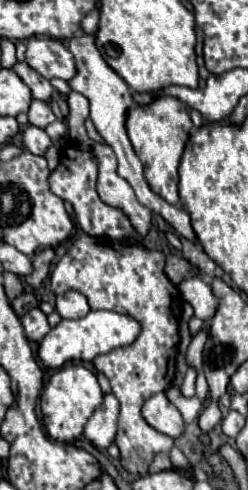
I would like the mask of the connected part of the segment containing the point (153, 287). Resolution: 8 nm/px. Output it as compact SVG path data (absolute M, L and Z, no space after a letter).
M81 234L65 256L57 262L51 272L51 292L65 294L67 290L81 292L91 310L113 310L127 314L141 324L141 334L133 344L111 350L109 354L97 356L93 366L103 372L111 382L113 396L121 404L119 432L115 444L121 450L123 466L135 474L147 474L147 466L155 454L173 448L169 436L153 430L141 416L141 406L147 398L165 392L175 378L175 354L179 346L179 316L181 316L181 292L165 274L165 256L157 250L147 250L137 244L113 242L111 238L95 238Z

